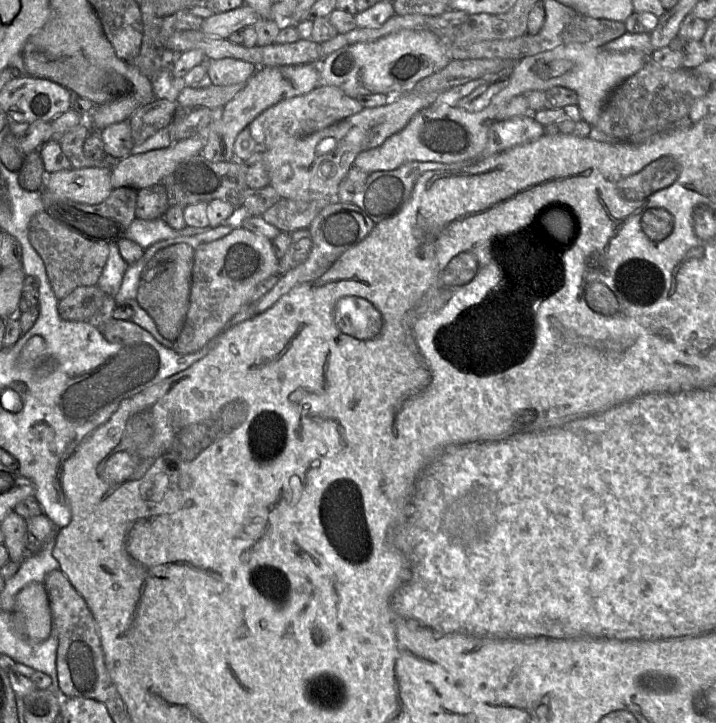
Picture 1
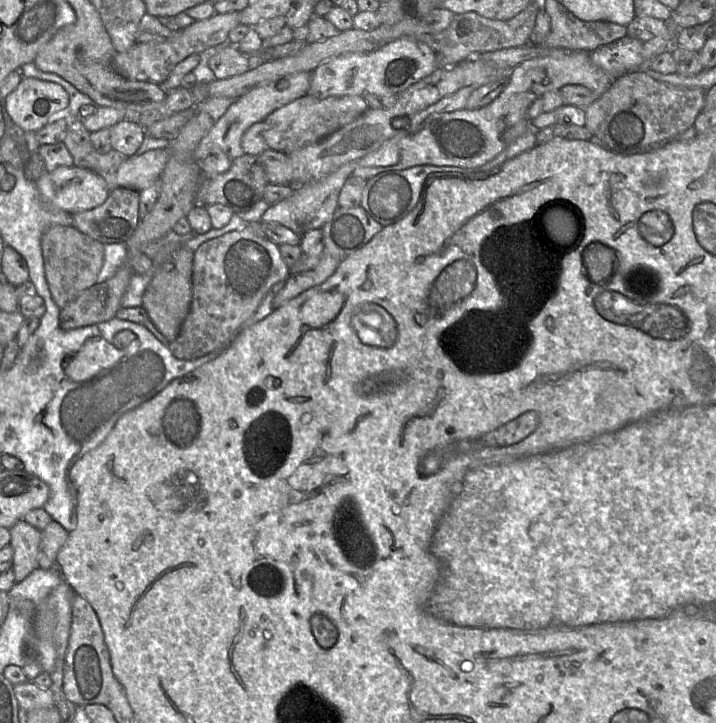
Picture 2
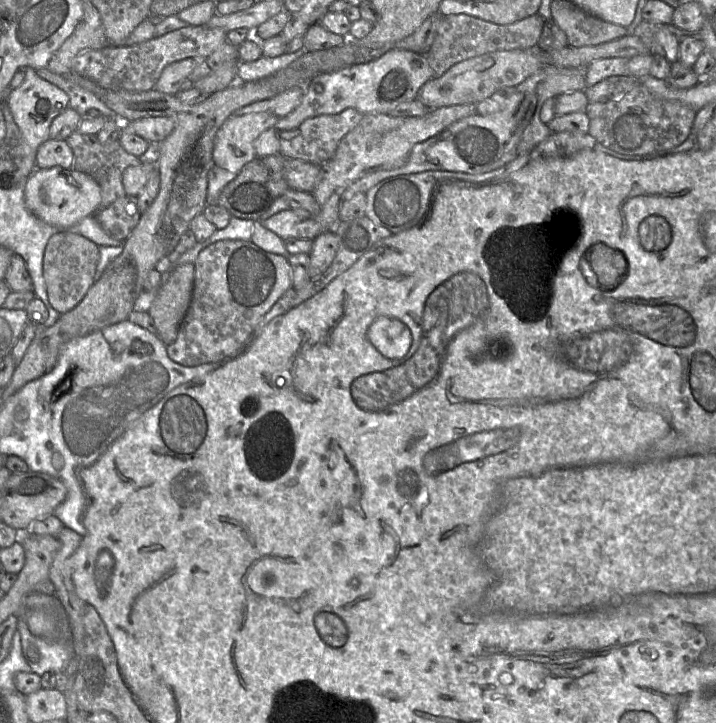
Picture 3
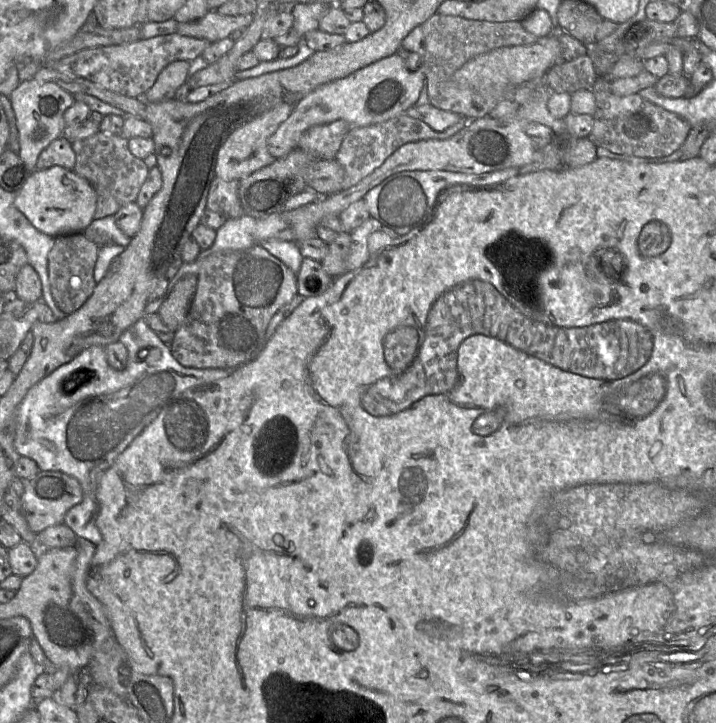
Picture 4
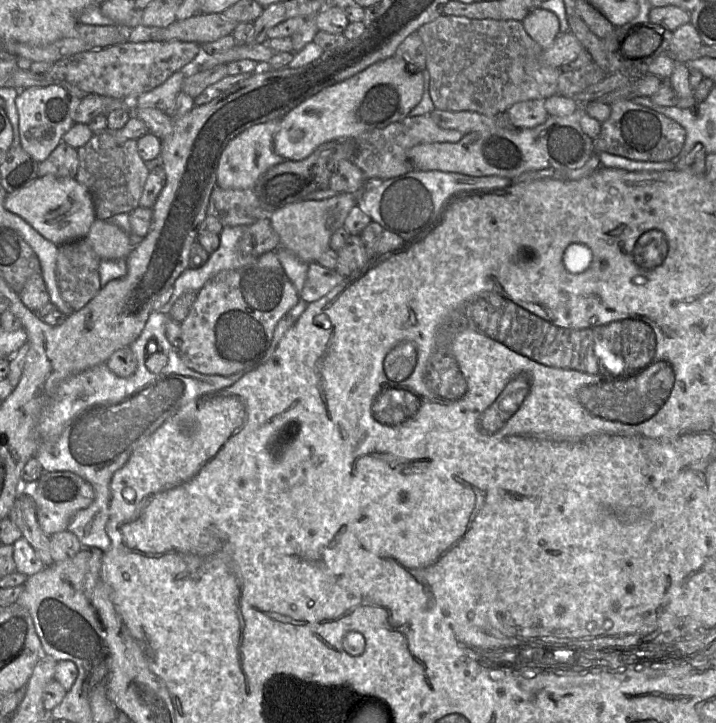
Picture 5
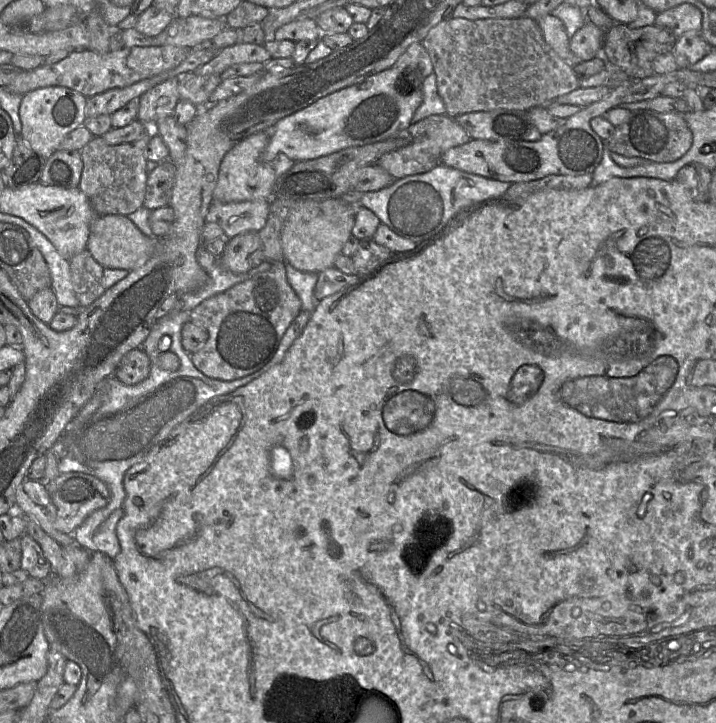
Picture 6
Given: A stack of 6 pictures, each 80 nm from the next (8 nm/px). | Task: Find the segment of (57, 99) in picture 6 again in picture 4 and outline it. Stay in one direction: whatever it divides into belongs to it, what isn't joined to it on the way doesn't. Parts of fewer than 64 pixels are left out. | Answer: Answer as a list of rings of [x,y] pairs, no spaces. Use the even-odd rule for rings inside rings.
[[[32,78],[21,82],[11,93],[9,100],[19,133],[18,154],[28,169],[37,170],[36,163],[40,153],[64,133],[64,113],[75,103],[73,95],[54,83],[40,83]]]

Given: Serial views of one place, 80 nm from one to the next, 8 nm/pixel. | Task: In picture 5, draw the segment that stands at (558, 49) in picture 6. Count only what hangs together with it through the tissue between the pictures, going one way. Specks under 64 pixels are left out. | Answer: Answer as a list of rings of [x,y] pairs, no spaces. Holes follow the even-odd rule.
[[[534,7],[521,22],[529,36],[543,49],[550,47],[560,34],[558,17],[547,9]]]

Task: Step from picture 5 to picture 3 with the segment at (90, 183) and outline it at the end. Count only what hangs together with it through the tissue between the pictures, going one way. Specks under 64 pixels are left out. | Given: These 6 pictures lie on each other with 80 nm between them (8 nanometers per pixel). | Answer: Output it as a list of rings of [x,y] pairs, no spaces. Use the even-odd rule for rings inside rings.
[[[78,130],[73,132],[66,142],[74,154],[73,169],[91,176],[100,186],[99,210],[127,195],[122,183],[122,174],[130,166],[139,166],[142,163],[139,157],[126,152],[118,140],[109,144],[101,144],[96,136],[81,134]]]

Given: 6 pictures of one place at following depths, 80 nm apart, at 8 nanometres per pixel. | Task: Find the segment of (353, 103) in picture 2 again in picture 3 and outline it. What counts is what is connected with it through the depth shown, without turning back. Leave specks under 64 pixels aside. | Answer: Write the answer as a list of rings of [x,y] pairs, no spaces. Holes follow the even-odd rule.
[[[347,108],[338,114],[308,118],[297,128],[278,133],[279,153],[285,158],[300,159],[318,165],[324,164],[333,157],[340,140],[357,126],[364,116],[354,108]]]

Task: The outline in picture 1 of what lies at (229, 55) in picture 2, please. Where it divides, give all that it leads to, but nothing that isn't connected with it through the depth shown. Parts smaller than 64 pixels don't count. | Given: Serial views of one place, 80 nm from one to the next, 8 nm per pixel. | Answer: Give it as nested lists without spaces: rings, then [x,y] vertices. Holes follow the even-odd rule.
[[[236,58],[209,60],[208,78],[214,85],[246,83],[257,71],[253,63]]]

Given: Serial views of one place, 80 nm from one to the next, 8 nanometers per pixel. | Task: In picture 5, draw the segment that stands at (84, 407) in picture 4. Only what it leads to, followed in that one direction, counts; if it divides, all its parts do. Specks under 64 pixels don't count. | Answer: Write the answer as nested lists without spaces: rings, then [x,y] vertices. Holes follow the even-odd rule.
[[[152,311],[143,331],[130,344],[137,359],[137,369],[133,375],[119,377],[105,363],[73,375],[59,384],[41,415],[38,425],[40,445],[34,457],[43,471],[74,472],[94,489],[94,501],[89,507],[78,511],[68,525],[68,530],[84,548],[95,547],[103,552],[110,549],[111,540],[106,531],[110,483],[114,473],[127,463],[132,453],[190,402],[233,385],[246,373],[207,375],[188,368],[166,337],[168,319],[167,313]],[[147,342],[148,349],[158,348],[168,358],[167,365],[160,373],[153,373],[147,367]]]

